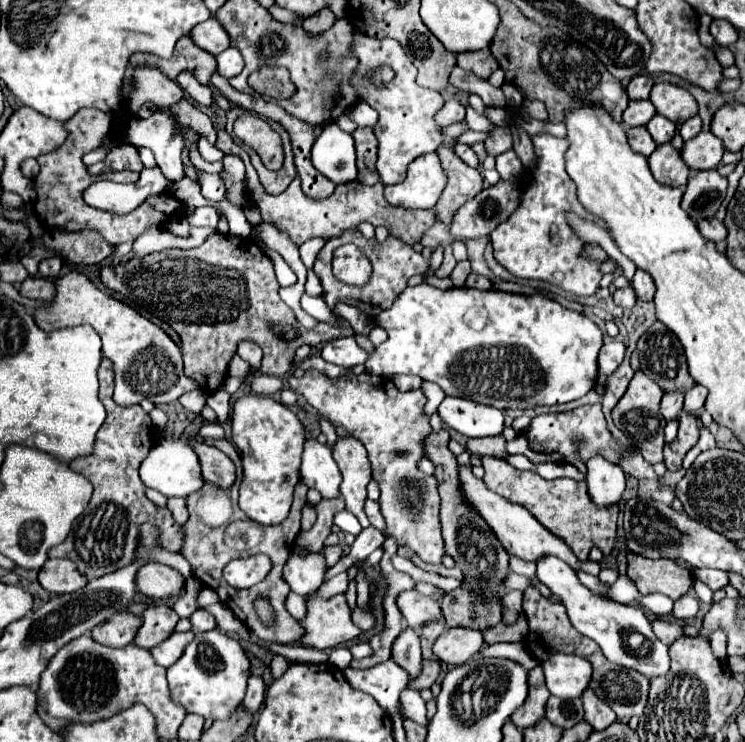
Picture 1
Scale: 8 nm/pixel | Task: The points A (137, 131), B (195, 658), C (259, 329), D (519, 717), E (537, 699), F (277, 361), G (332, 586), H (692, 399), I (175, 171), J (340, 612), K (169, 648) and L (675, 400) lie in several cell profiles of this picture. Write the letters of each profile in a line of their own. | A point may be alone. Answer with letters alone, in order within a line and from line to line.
A I
B
C F
D E
G
H
J
K
L

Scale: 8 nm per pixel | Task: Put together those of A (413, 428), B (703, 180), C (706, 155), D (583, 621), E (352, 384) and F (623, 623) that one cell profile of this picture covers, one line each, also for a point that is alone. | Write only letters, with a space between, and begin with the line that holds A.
A E
B
C
D F

